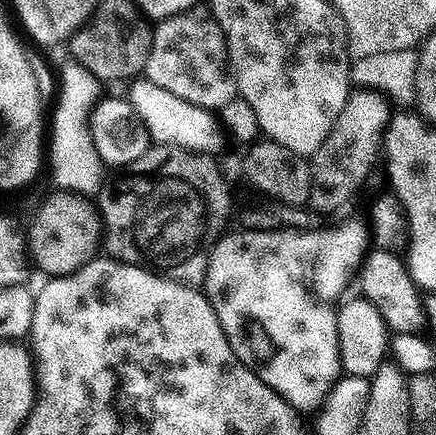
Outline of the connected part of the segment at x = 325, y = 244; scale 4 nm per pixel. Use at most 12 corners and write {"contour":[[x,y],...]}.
{"contour":[[367,224],[237,230],[204,294],[299,413],[340,378],[336,304]]}

